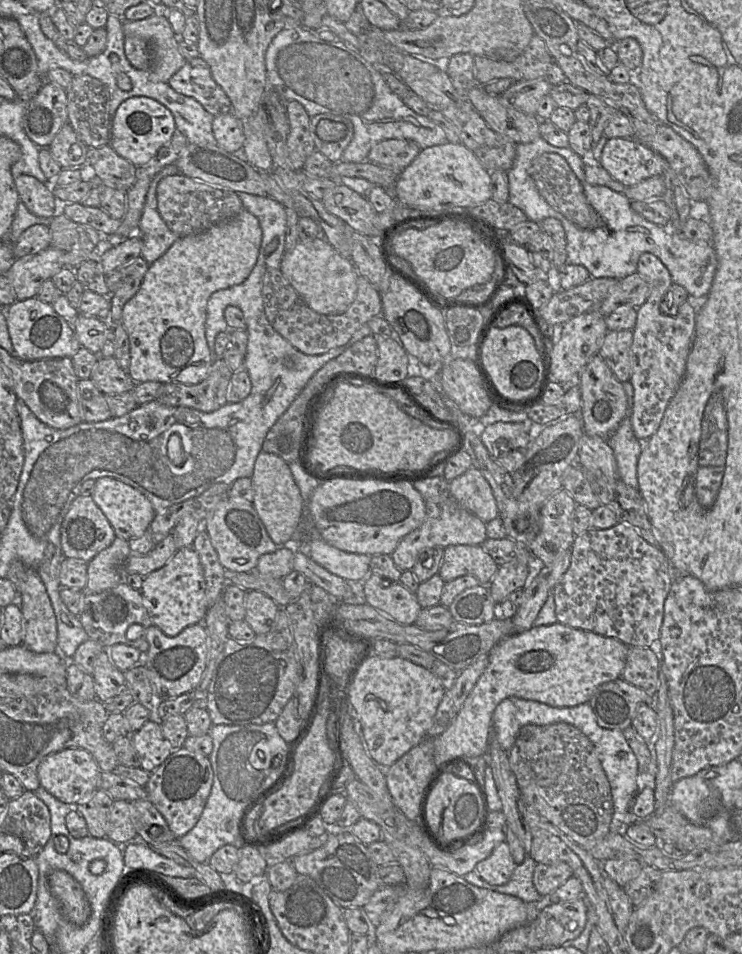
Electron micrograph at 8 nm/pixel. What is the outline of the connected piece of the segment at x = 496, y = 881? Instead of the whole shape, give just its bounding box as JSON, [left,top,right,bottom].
[473,841,516,886]

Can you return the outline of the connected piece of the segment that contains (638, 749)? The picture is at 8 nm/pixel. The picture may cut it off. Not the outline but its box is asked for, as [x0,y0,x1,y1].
[622,726,657,790]

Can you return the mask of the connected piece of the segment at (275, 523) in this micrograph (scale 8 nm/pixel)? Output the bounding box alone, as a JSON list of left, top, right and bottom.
[250,452,305,547]

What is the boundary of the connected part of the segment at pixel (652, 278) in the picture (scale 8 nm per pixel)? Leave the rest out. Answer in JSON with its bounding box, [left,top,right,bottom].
[630,253,697,442]

